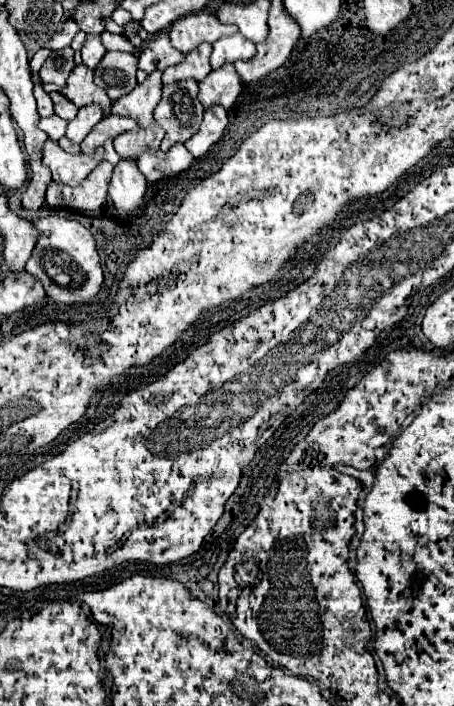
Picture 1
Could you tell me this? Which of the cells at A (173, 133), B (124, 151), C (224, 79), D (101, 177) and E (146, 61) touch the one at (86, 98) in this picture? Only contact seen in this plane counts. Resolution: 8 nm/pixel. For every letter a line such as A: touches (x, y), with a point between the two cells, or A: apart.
A: apart
B: apart
C: apart
D: apart
E: apart

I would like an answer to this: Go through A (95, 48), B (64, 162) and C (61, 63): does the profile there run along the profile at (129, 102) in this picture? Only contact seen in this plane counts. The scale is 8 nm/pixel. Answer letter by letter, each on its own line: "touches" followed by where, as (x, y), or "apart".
A: apart
B: apart
C: apart

